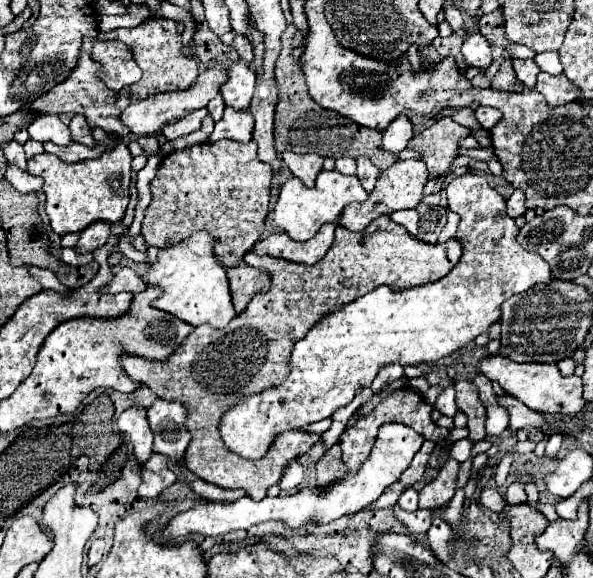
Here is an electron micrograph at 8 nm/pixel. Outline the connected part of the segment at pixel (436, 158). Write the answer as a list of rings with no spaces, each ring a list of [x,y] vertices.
[[[443,117],[426,132],[414,136],[407,148],[421,153],[421,159],[428,164],[430,178],[440,178],[448,172],[450,162],[456,158],[458,140],[468,134],[470,130],[456,124],[452,117]]]

